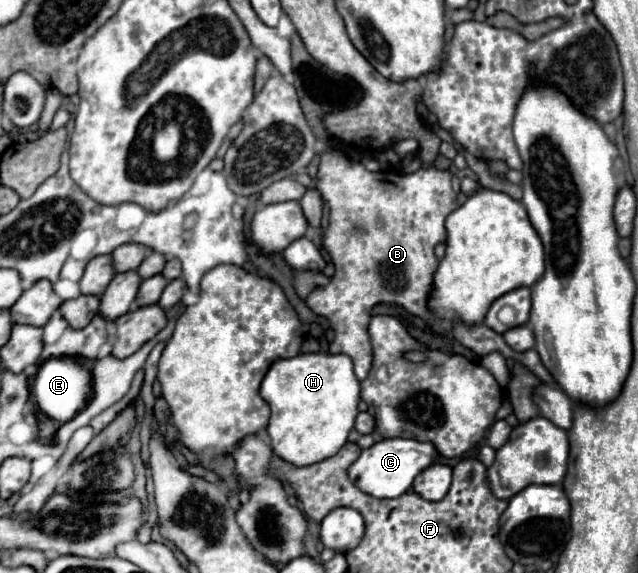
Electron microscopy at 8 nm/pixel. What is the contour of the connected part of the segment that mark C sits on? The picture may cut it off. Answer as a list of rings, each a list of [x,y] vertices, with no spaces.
[[[389,438],[389,440],[381,440],[373,444],[371,448],[363,450],[359,460],[351,464],[349,478],[359,490],[363,490],[369,496],[397,498],[405,494],[411,488],[415,476],[423,472],[425,468],[433,466],[437,458],[439,458],[439,452],[433,446],[433,442],[419,442],[419,440],[409,440],[409,438]]]

